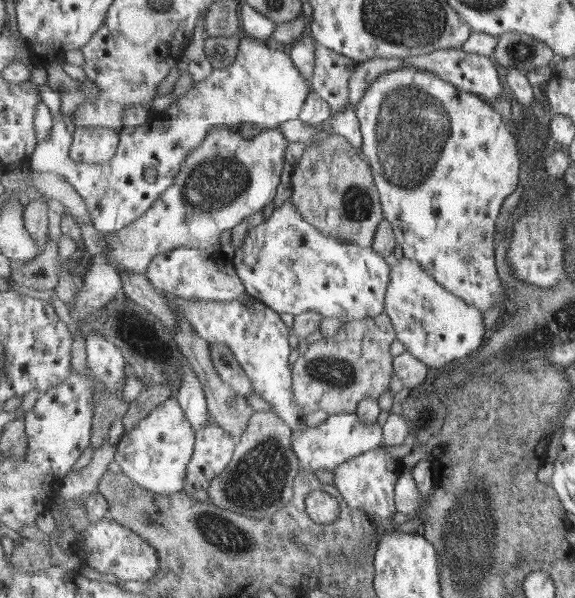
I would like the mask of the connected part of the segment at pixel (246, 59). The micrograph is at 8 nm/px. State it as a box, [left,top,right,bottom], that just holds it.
[32,38,313,234]

